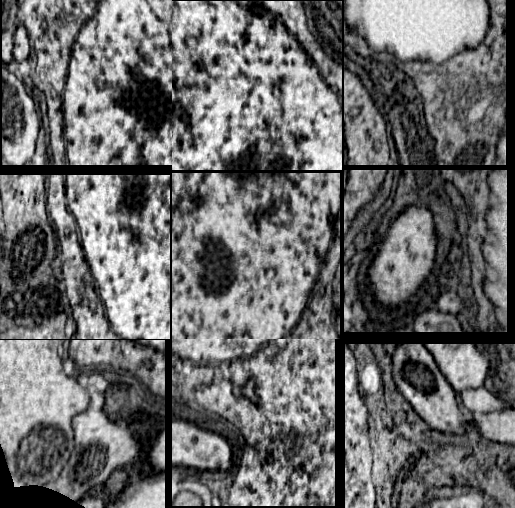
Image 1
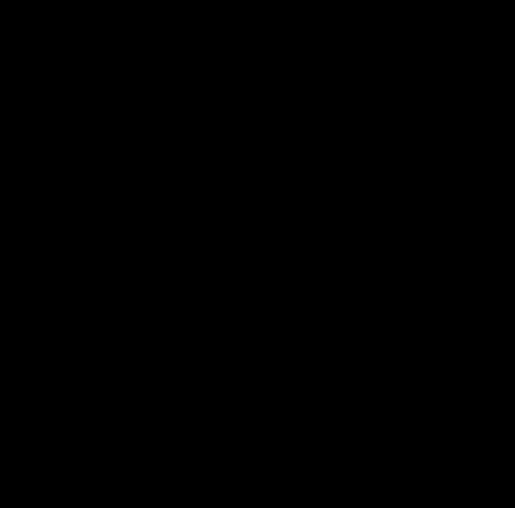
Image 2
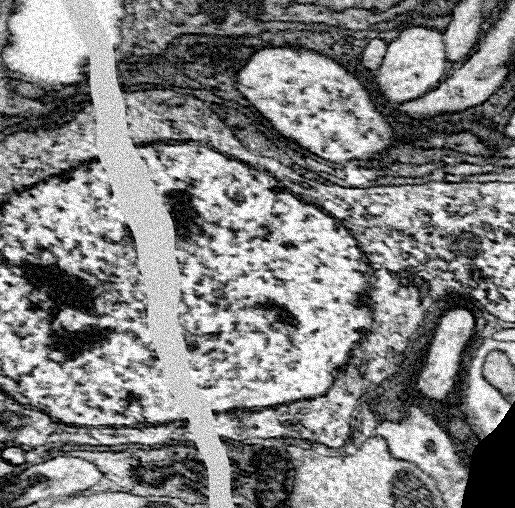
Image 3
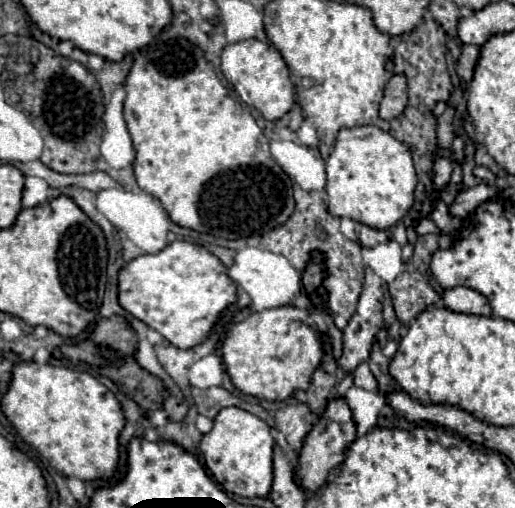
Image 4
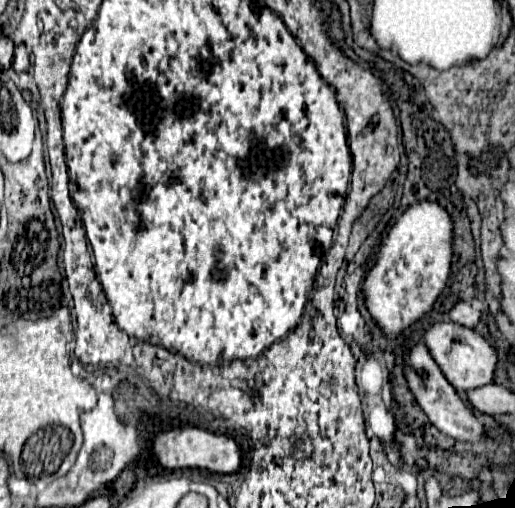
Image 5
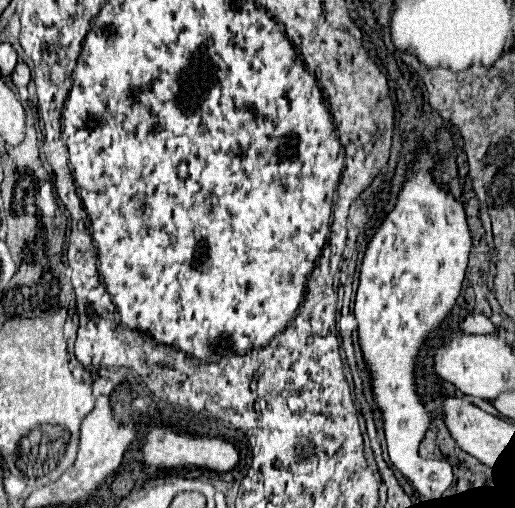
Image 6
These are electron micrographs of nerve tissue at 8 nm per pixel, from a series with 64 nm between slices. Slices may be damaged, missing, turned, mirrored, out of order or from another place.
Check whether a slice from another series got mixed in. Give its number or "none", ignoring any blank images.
4

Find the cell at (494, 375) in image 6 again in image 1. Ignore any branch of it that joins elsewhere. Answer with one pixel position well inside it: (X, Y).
(465, 368)

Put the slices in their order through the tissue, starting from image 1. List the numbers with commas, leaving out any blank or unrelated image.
1, 5, 3, 6

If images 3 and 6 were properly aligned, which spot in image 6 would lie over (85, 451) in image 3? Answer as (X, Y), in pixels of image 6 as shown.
(38, 136)

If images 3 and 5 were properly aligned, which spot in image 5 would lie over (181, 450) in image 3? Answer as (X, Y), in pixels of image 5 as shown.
(55, 225)

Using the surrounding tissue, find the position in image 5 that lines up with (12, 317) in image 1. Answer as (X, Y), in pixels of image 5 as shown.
(14, 312)

